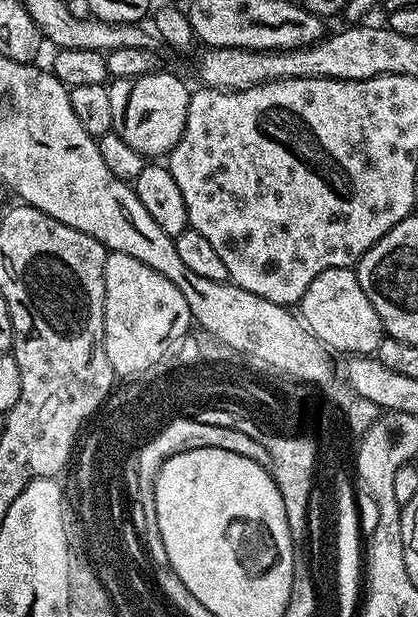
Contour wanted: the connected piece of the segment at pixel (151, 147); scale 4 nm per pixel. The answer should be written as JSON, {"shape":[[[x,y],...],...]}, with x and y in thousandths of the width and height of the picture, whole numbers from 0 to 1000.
{"shape":[[[378,115],[313,128],[278,126],[258,139],[270,209],[321,250],[349,258],[392,256],[423,237],[447,199],[457,144],[414,118]]]}

